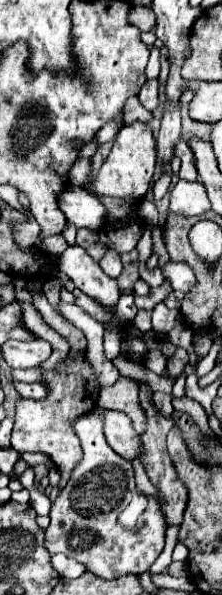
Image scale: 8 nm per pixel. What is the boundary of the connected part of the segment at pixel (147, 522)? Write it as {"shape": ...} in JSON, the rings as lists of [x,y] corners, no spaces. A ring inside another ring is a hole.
{"shape":[[[82,415],[78,417],[76,435],[82,441],[84,459],[72,471],[66,489],[60,491],[50,511],[50,525],[46,533],[46,551],[50,555],[64,553],[76,561],[88,565],[88,571],[104,579],[116,579],[128,573],[144,573],[156,561],[164,549],[166,517],[158,505],[158,499],[150,499],[148,511],[138,519],[132,529],[124,529],[118,523],[120,511],[130,503],[130,493],[136,491],[132,465],[118,457],[104,439],[102,417]],[[78,511],[102,511],[96,515],[82,515]]]}

